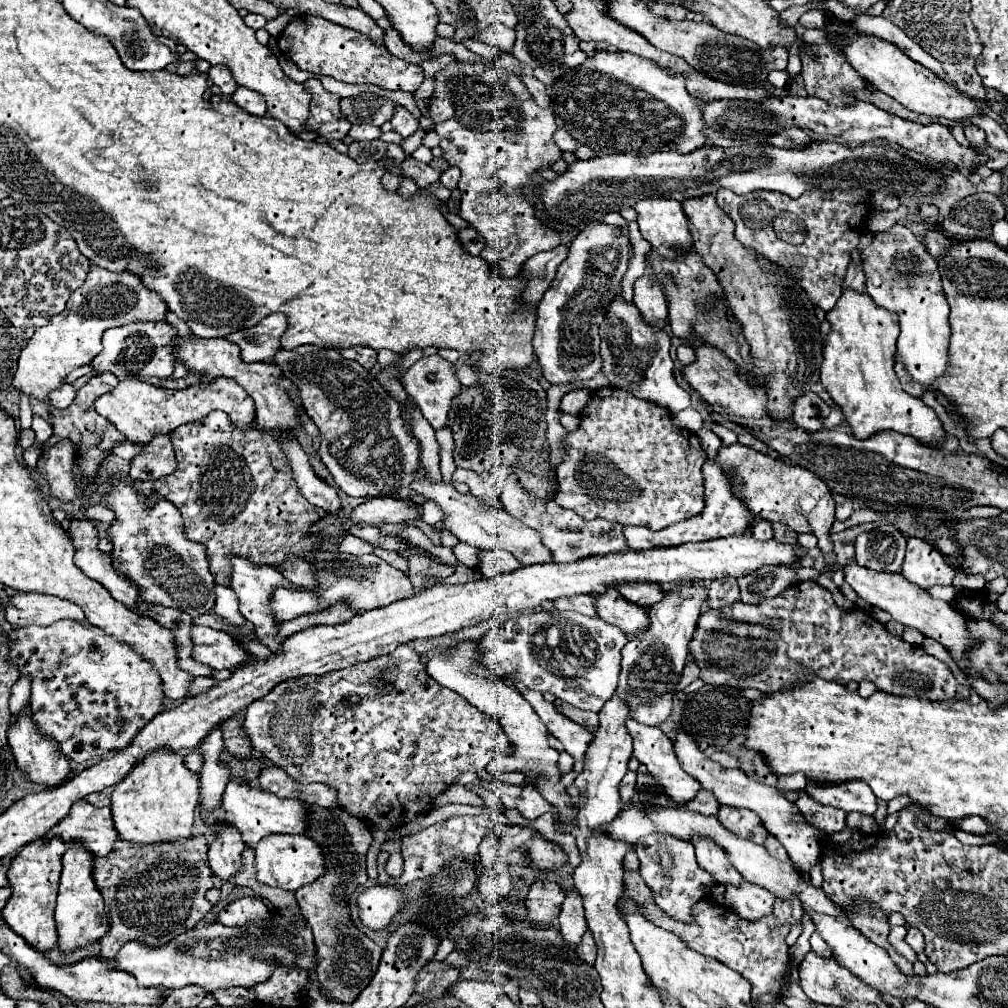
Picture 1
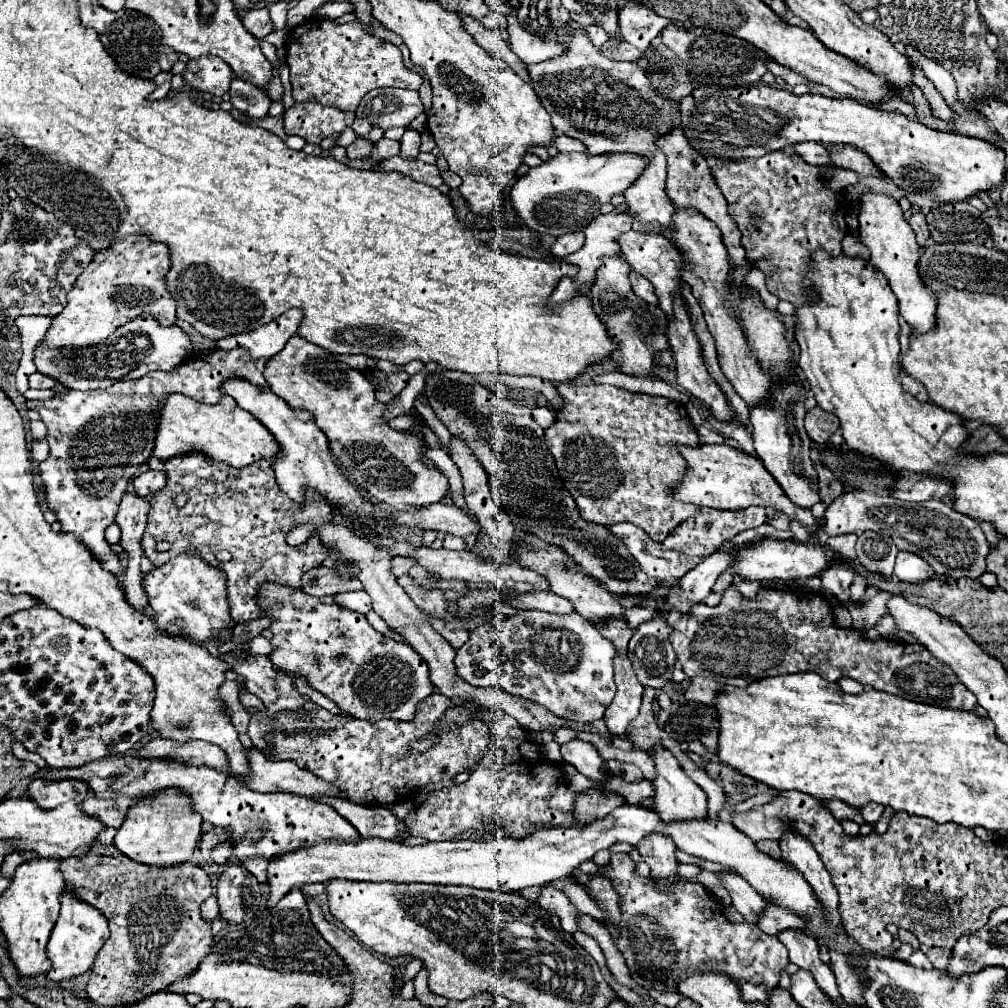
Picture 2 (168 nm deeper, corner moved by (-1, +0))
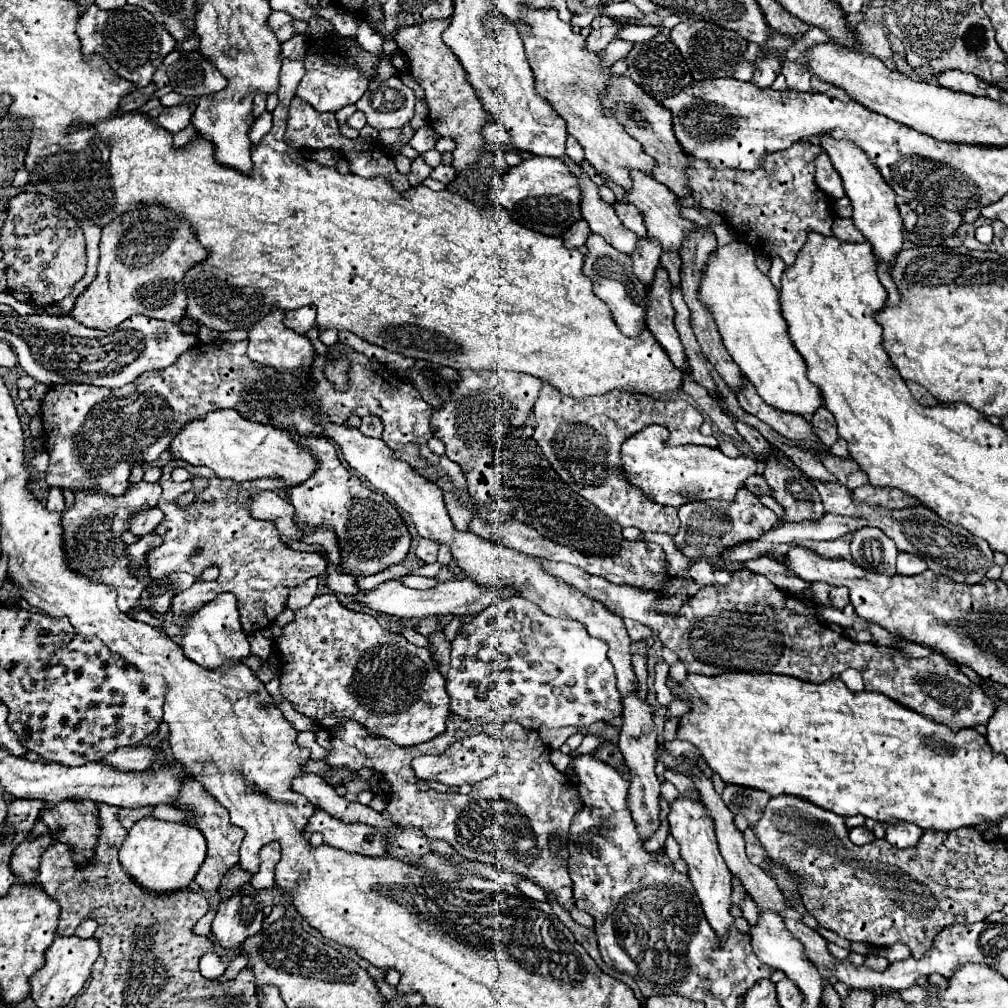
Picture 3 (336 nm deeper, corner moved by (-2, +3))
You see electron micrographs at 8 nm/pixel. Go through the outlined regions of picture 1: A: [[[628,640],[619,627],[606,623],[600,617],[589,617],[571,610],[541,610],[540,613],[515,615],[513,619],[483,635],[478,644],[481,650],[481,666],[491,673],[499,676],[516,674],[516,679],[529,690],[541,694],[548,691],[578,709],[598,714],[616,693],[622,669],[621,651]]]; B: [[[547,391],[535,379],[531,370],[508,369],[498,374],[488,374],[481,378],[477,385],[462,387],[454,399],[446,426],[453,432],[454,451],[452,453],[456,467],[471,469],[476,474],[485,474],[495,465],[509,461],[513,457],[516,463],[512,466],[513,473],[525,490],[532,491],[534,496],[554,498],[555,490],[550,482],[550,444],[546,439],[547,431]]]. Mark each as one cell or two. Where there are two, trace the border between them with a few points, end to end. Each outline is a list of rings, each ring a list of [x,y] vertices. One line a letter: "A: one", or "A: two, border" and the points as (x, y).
A: one
B: one

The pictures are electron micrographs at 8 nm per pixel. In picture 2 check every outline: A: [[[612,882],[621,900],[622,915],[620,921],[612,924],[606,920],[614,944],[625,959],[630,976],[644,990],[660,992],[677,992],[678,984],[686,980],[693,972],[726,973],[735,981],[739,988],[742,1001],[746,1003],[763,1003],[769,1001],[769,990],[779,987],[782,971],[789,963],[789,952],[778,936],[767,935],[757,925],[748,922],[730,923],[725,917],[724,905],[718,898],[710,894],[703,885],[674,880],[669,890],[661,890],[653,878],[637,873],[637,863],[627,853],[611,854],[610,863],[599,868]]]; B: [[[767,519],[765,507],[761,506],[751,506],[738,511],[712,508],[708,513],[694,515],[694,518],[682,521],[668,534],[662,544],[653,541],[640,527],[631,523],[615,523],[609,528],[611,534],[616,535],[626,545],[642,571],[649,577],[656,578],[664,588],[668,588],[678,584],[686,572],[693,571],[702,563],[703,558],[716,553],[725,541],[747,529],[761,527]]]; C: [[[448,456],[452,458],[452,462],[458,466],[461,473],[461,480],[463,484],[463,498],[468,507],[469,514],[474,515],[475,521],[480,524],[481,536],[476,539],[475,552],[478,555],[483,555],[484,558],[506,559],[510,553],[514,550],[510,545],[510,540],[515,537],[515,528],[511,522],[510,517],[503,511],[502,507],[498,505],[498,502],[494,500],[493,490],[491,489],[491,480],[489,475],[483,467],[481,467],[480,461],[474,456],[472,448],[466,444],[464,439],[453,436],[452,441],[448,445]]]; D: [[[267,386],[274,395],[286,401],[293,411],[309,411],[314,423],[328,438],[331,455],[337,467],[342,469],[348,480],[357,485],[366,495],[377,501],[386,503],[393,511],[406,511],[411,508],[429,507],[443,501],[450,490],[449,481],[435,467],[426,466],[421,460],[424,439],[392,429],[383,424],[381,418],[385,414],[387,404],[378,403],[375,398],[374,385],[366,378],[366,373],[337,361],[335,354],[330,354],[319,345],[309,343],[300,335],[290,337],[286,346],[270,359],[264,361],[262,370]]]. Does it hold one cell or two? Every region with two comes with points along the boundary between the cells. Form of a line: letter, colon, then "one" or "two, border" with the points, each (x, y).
A: one
B: two, border (662, 544), (665, 548), (702, 558)
C: one
D: one

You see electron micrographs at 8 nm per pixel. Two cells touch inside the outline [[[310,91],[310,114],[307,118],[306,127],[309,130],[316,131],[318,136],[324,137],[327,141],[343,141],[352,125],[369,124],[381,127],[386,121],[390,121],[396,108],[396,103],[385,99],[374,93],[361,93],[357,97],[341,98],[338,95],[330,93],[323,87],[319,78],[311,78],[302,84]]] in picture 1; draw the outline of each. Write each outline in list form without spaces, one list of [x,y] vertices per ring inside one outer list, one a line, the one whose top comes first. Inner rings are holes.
[[[317,77],[305,81],[302,85],[312,94],[306,127],[316,131],[318,136],[321,135],[327,141],[343,141],[352,123],[341,113],[340,97],[325,89]]]
[[[361,93],[357,97],[340,99],[341,113],[352,125],[369,124],[381,127],[390,121],[396,103],[374,93]]]

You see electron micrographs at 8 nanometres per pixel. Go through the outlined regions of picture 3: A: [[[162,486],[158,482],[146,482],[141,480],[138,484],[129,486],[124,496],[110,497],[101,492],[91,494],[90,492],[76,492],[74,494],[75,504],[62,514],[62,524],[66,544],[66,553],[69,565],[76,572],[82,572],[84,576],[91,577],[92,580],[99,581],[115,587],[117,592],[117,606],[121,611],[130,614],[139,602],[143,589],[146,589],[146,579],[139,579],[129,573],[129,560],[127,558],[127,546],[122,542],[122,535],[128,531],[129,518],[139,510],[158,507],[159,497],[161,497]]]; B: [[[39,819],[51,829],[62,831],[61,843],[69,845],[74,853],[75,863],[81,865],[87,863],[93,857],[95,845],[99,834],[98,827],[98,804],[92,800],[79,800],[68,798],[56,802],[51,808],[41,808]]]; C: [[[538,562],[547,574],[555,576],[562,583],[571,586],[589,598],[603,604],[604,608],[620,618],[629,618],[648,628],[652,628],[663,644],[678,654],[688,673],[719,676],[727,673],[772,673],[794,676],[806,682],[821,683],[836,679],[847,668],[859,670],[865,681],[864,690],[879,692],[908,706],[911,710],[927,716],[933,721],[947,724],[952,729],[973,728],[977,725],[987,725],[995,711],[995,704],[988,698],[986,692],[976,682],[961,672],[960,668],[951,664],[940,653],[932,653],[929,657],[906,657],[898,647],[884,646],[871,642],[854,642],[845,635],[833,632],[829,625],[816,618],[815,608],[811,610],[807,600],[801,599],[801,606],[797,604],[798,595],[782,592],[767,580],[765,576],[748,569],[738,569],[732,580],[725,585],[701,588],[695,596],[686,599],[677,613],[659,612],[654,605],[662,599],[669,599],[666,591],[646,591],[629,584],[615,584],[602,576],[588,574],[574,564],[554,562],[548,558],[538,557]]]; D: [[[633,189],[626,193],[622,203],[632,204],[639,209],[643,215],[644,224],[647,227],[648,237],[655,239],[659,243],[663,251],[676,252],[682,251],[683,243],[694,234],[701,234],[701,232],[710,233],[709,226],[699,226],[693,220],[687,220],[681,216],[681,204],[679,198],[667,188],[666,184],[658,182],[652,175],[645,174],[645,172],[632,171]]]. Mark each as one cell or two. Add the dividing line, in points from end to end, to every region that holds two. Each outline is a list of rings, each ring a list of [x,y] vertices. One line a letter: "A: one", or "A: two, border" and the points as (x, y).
A: one
B: one
C: one
D: one

